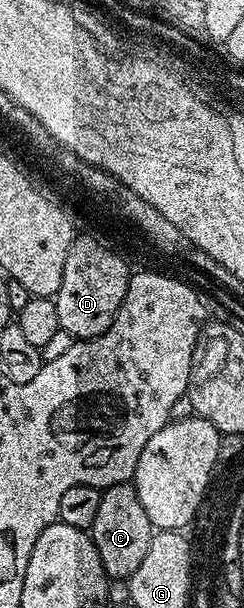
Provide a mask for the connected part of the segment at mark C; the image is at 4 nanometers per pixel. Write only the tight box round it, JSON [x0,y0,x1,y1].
[90,484,153,579]

